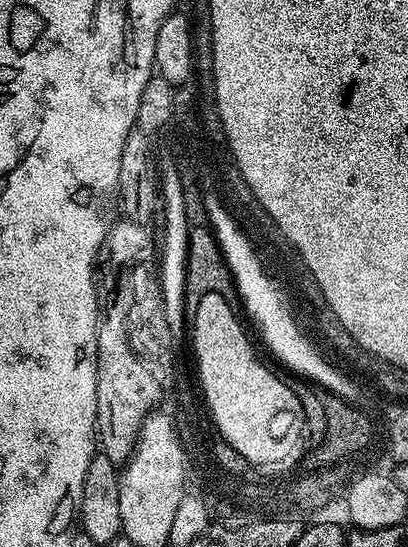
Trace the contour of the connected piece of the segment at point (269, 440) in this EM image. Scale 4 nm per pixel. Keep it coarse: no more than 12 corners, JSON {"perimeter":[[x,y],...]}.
{"perimeter":[[232,303],[189,326],[217,428],[259,466],[290,455],[305,410],[255,355]]}

